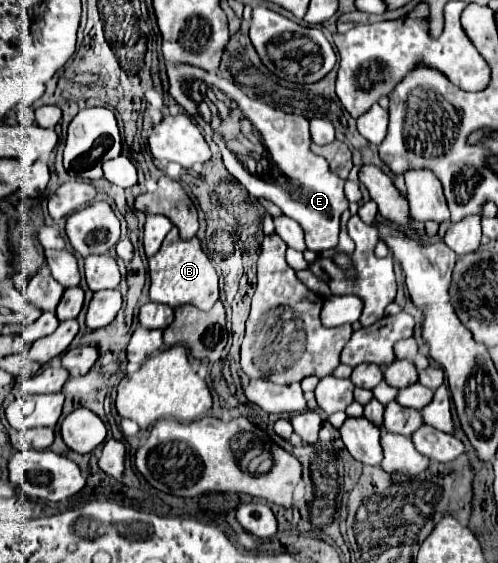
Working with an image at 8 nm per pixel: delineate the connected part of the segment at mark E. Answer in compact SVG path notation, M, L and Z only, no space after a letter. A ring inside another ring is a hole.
M167 63L167 75L169 75L169 93L171 97L197 121L197 125L201 125L211 137L213 141L219 145L221 153L223 153L223 163L227 167L227 171L255 197L265 197L269 201L273 201L283 215L295 219L303 231L305 231L305 243L311 251L325 251L337 245L337 237L339 237L339 217L341 213L347 209L347 199L343 195L343 179L337 177L335 173L331 173L327 160L316 155L310 149L311 136L309 131L309 121L301 115L293 115L293 113L283 113L279 109L269 107L267 103L263 103L261 99L249 99L237 85L219 79L215 73L207 73L201 69L195 69L191 65L171 65ZM195 81L201 81L205 85L217 87L221 89L229 99L233 99L243 115L253 123L253 127L259 131L265 149L271 155L271 163L275 163L275 171L271 171L271 175L251 175L245 167L241 167L241 163L237 161L235 153L227 149L225 141L221 139L221 135L215 135L211 125L205 123L205 119L201 117L197 103L191 99L191 87Z

